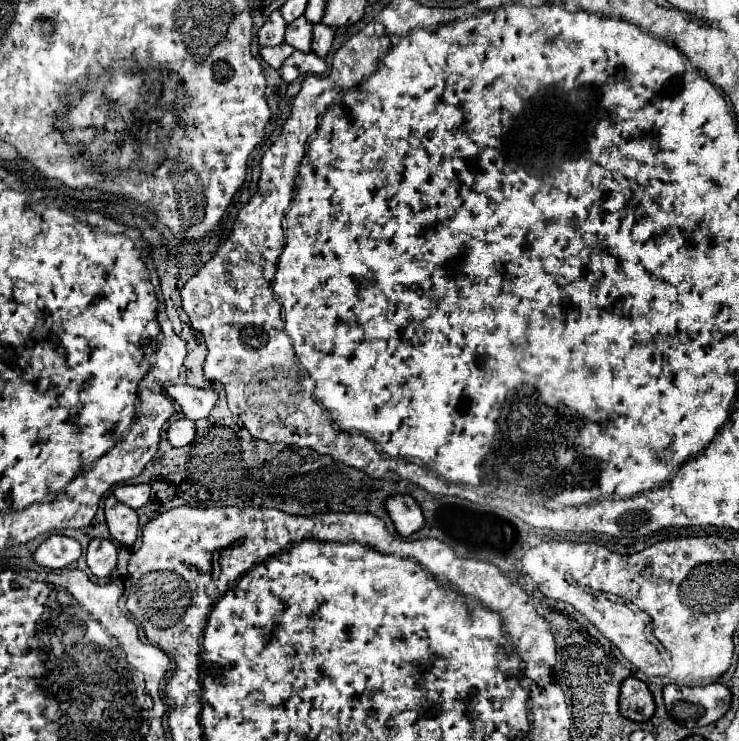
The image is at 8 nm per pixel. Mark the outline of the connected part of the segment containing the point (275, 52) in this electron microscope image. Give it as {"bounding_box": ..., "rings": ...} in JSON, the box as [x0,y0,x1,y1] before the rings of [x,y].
{"bounding_box":[260,43,294,69],"rings":[[[282,43],[278,47],[262,47],[260,49],[260,57],[274,69],[280,69],[280,65],[284,63],[284,59],[288,59],[288,55],[294,51],[294,47],[290,47],[288,43]]]}

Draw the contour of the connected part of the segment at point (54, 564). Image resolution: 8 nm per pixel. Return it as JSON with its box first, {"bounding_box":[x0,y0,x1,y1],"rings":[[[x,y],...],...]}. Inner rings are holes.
{"bounding_box":[34,535,80,569],"rings":[[[50,535],[36,551],[34,561],[48,569],[64,569],[80,557],[80,543],[66,535]]]}

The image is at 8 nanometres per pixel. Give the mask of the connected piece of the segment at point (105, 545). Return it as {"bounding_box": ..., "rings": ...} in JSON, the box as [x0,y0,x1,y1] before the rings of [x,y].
{"bounding_box":[86,539,118,577],"rings":[[[92,539],[90,541],[86,561],[88,561],[90,571],[96,577],[110,575],[116,567],[116,559],[118,559],[118,549],[112,541],[108,541],[108,539]]]}

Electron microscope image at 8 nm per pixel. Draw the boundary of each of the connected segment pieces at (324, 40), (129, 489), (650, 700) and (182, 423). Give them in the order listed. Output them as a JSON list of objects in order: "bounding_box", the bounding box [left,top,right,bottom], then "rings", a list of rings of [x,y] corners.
[{"bounding_box":[312,25,334,57],"rings":[[[314,25],[314,37],[312,37],[312,51],[318,55],[318,57],[326,57],[330,47],[332,47],[332,39],[334,39],[334,31],[328,27],[328,25]]]},{"bounding_box":[114,485,150,509],"rings":[[[120,485],[114,489],[114,497],[132,509],[138,509],[148,501],[150,485]]]},{"bounding_box":[620,677,654,721],"rings":[[[628,677],[620,689],[620,715],[630,721],[648,721],[654,709],[654,697],[648,685],[636,677]]]},{"bounding_box":[168,419,196,447],"rings":[[[178,419],[168,427],[168,441],[172,447],[184,447],[192,443],[196,435],[196,425],[190,419]]]}]

